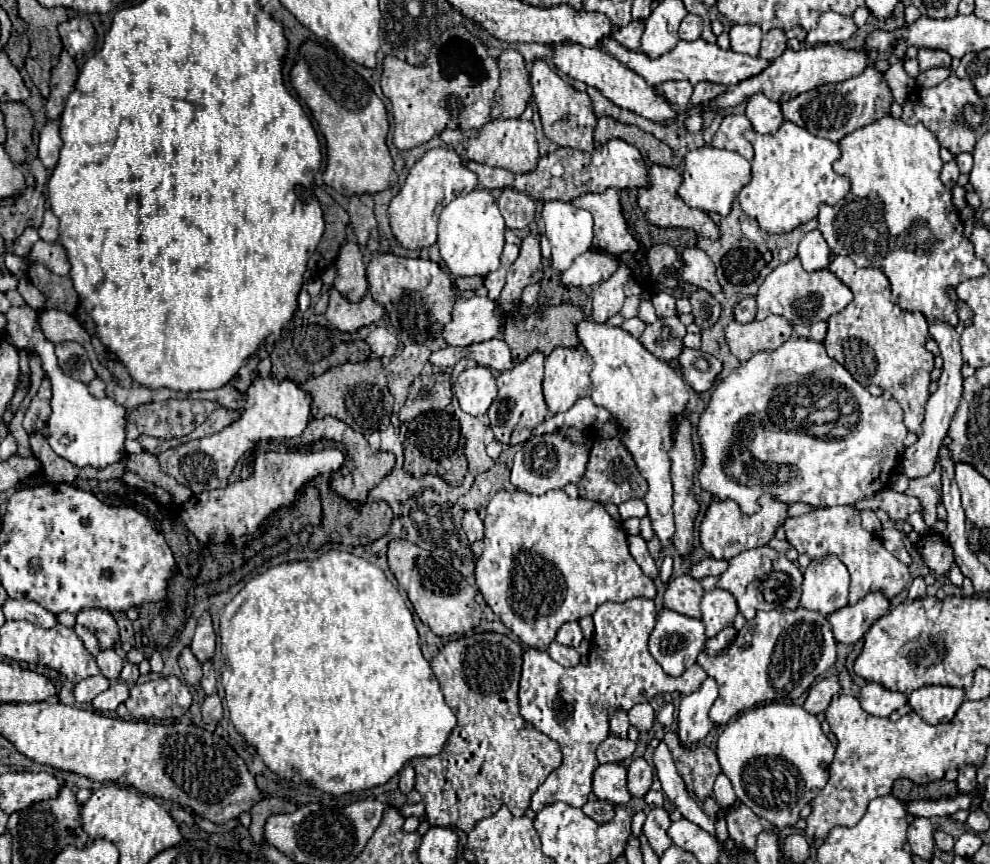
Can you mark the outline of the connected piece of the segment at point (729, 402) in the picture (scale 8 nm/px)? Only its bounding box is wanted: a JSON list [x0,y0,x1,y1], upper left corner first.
[697,337,905,515]

